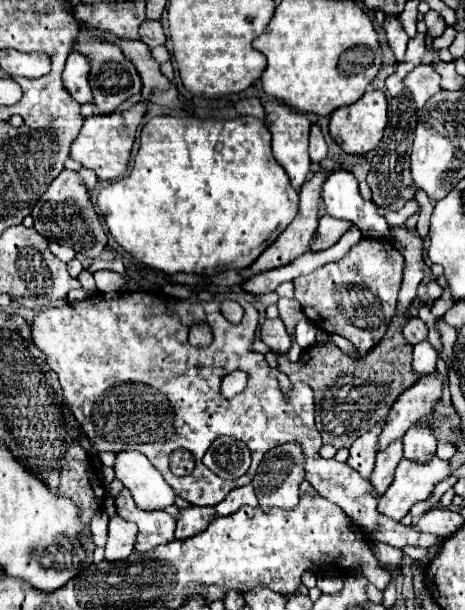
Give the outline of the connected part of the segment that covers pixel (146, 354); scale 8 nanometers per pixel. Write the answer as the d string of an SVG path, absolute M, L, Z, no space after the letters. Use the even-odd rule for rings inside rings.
M113 291L113 293L95 293L95 295L91 295L91 297L87 297L87 299L79 301L79 303L67 303L67 305L63 305L63 307L51 307L51 309L41 311L41 313L35 315L33 325L31 325L31 339L33 339L33 343L45 353L45 359L47 359L49 367L57 373L59 383L61 383L61 389L63 389L65 405L67 405L67 407L71 409L71 413L75 415L77 423L81 425L83 433L85 433L87 439L91 441L93 449L95 449L95 451L113 451L113 453L129 451L129 449L133 449L133 451L141 451L147 459L151 459L151 463L155 465L155 469L161 471L161 475L167 479L169 487L171 487L179 497L183 497L183 499L189 501L191 505L199 505L199 507L215 507L217 503L221 503L221 501L227 497L227 493L229 493L231 489L235 489L235 487L243 487L243 485L251 483L251 479L255 476L257 468L261 463L261 459L263 459L263 455L265 455L269 449L279 447L279 445L283 445L283 443L291 443L291 441L295 441L295 443L299 443L299 445L303 447L303 457L305 457L305 479L311 483L311 487L313 487L319 495L323 495L325 499L333 501L333 503L339 505L347 515L351 515L351 519L355 519L355 523L359 523L359 527L363 527L363 533L365 533L367 540L387 543L387 545L397 547L397 549L401 549L401 547L405 547L405 545L419 545L419 547L431 547L431 545L435 545L435 543L437 543L437 537L435 537L435 535L423 535L423 533L417 533L413 527L405 527L405 525L399 523L399 521L393 521L393 519L387 519L387 517L379 515L379 511L377 511L377 499L371 495L371 483L369 483L367 479L361 479L361 477L359 477L347 463L339 463L339 461L335 461L335 459L329 459L329 461L327 461L327 459L323 459L323 457L319 455L319 449L321 449L321 435L319 435L319 431L317 431L317 427L315 427L315 399L313 399L313 389L311 389L309 385L305 385L305 383L297 383L295 389L293 389L293 397L291 397L289 401L285 401L285 399L281 397L281 393L279 393L279 383L277 383L277 379L273 379L273 377L269 375L269 365L267 365L265 357L263 357L261 353L253 351L253 347L251 347L251 343L253 343L253 339L255 339L257 323L259 323L259 319L257 319L257 309L255 309L251 303L247 303L243 297L239 297L239 295L223 295L223 299L235 299L235 301L239 301L241 307L245 309L245 317L243 317L243 321L237 323L237 325L233 325L233 323L229 323L229 321L221 315L221 311L219 311L219 305L221 305L221 301L223 301L223 299L219 299L219 297L221 297L221 295L215 295L213 301L191 301L191 299L175 299L175 297L169 297L169 295L163 295L163 293L149 293L149 291ZM195 323L207 323L209 327L213 327L213 343L211 343L207 349L193 347L193 345L189 345L189 341L187 341L187 333L189 333L189 329L191 329ZM235 369L245 371L245 373L249 375L249 383L247 383L245 391L239 393L239 397L225 399L225 397L221 395L219 385L221 385L223 377L229 375L229 373L235 371ZM223 435L241 439L241 441L245 441L245 443L249 445L252 458L249 473L247 473L245 477L237 479L237 481L223 481L223 479L215 477L211 471L207 471L207 467L203 467L203 463L201 463L203 453L207 451L207 447L209 447L217 437ZM181 447L183 447L183 449L189 449L189 451L193 453L193 457L195 457L195 469L193 469L193 473L187 475L187 477L177 477L177 475L173 475L171 469L169 469L169 455L171 455L171 451L181 449Z

